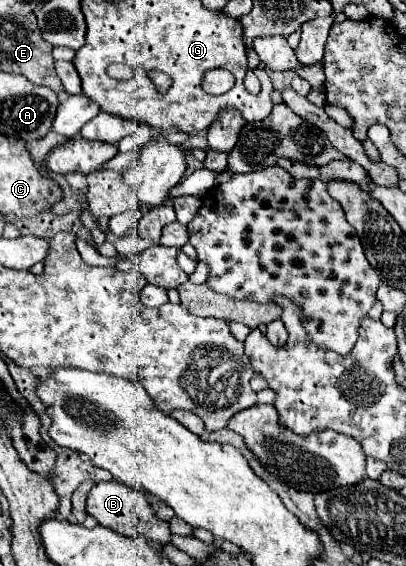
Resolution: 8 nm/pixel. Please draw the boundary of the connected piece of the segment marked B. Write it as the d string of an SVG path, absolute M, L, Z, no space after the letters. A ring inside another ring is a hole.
M97 482L87 498L87 514L95 516L101 526L111 528L129 538L145 536L147 540L155 540L155 542L169 542L171 538L169 524L157 518L157 514L145 500L145 494L135 488L127 488L125 484L119 482Z

